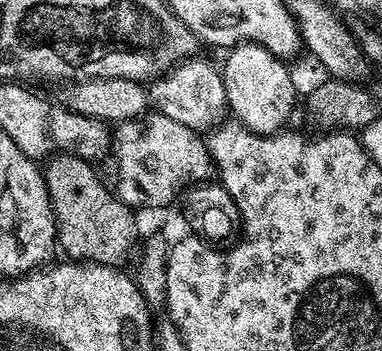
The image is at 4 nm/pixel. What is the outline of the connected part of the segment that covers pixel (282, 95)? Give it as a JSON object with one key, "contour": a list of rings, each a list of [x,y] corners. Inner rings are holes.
{"contour":[[[242,41],[235,44],[227,53],[228,57],[221,66],[223,75],[223,86],[226,90],[226,97],[229,110],[238,121],[243,123],[248,129],[258,134],[270,134],[281,130],[284,122],[290,115],[294,101],[296,99],[296,87],[294,81],[281,58],[273,55],[268,48],[262,47],[254,42]]]}

